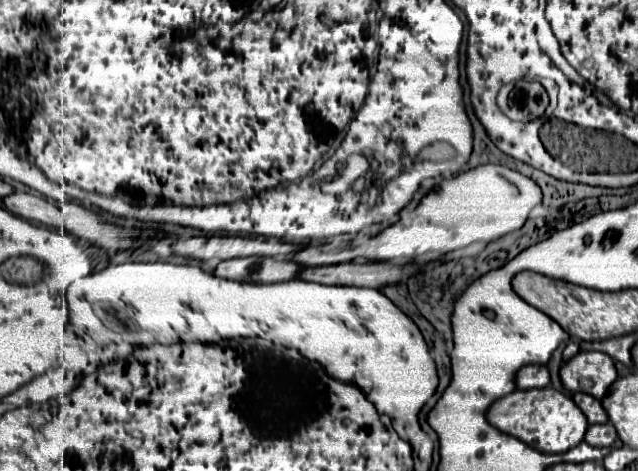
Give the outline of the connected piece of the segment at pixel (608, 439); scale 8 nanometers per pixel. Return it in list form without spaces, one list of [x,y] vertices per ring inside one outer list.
[[[611,422],[589,426],[589,430],[585,434],[585,442],[591,444],[591,446],[597,446],[597,448],[611,446],[615,442],[615,438],[617,438],[617,432],[615,432],[615,428],[613,428]]]

